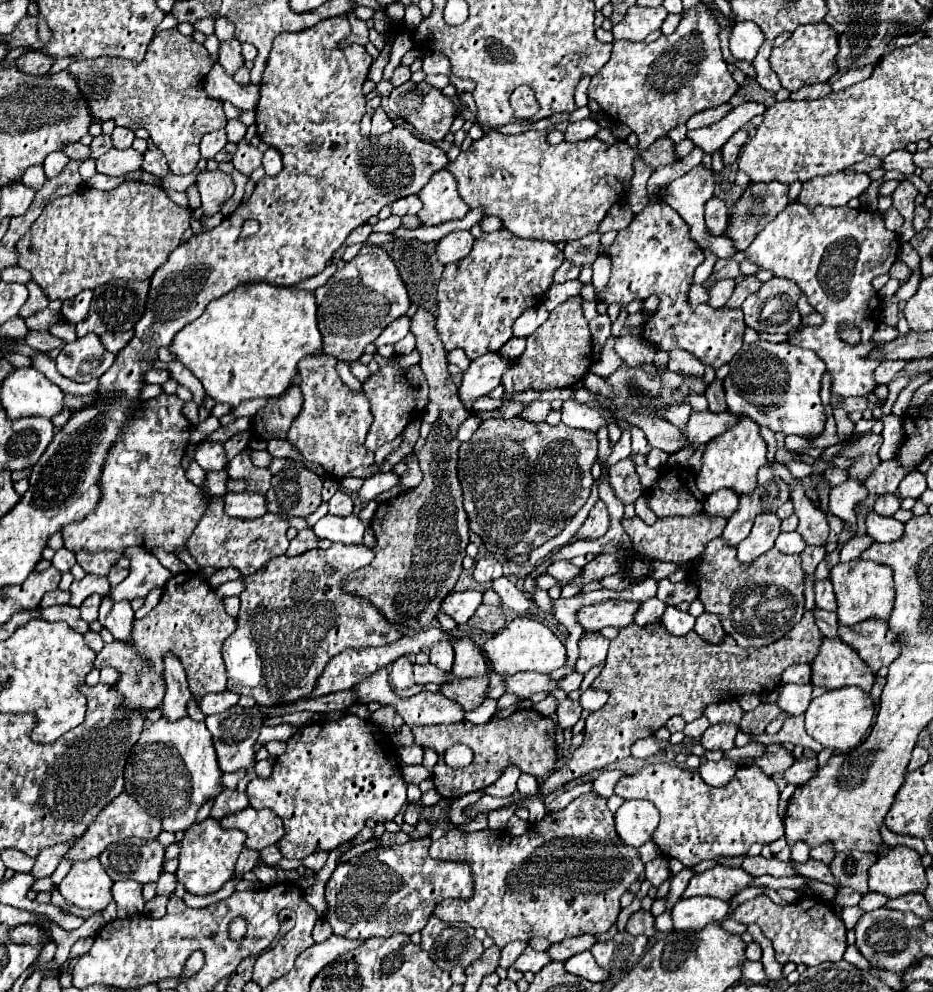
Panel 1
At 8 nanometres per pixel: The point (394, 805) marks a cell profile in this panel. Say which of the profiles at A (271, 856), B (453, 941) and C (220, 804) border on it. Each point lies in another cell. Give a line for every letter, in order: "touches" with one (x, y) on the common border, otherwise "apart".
A: touches (280, 850)
B: apart
C: touches (247, 798)

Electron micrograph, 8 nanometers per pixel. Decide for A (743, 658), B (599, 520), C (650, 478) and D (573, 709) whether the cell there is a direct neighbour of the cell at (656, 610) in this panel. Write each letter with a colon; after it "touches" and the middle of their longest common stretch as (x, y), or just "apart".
A: touches (645, 625)
B: apart
C: apart
D: apart

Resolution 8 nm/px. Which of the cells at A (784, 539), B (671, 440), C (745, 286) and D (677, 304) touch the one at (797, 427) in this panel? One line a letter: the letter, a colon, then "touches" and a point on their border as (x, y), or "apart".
A: apart
B: apart
C: apart
D: touches (736, 353)

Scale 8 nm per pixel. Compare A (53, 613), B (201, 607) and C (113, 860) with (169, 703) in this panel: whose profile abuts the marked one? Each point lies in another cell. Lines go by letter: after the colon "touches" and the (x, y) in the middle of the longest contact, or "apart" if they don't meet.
A: apart
B: touches (165, 678)
C: apart

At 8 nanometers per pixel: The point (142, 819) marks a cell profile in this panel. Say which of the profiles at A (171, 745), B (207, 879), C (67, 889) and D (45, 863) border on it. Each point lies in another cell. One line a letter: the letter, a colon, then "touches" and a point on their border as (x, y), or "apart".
A: touches (144, 809)
B: apart
C: touches (85, 861)
D: touches (66, 851)

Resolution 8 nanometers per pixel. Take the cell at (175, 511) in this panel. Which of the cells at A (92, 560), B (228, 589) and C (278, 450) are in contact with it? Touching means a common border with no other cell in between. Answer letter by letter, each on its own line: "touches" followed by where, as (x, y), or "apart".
A: touches (99, 552)
B: apart
C: apart

